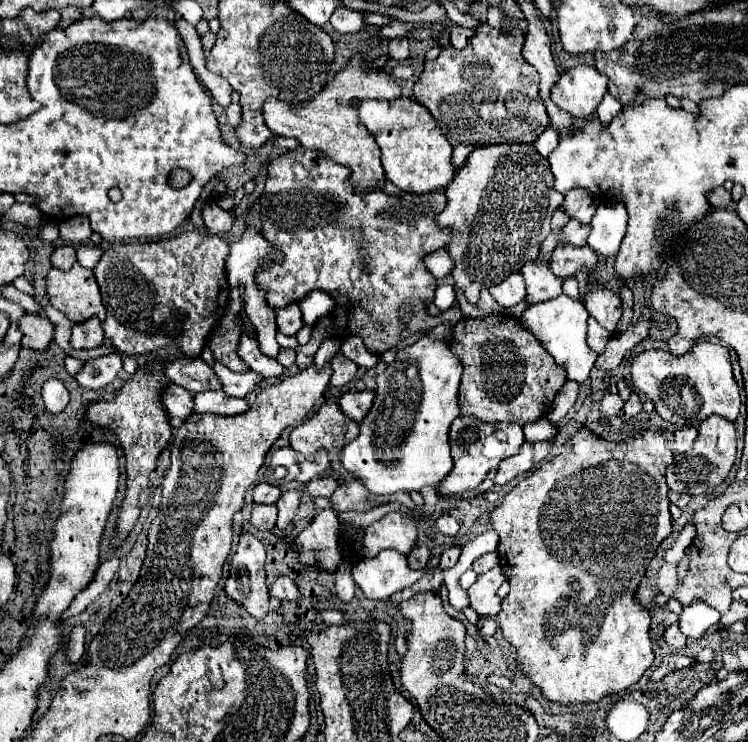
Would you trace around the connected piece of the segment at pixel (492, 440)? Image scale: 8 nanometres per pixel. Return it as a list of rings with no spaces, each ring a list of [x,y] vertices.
[[[459,416],[451,424],[449,444],[451,444],[453,468],[437,486],[437,492],[443,494],[443,498],[461,496],[465,492],[475,490],[485,480],[485,476],[491,468],[497,468],[501,460],[519,452],[519,448],[523,444],[523,430],[519,424],[513,424],[513,422],[487,424],[487,422],[479,422],[477,418]]]

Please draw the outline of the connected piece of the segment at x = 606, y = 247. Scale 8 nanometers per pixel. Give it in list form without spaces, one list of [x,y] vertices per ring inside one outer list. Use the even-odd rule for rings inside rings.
[[[609,200],[599,204],[591,220],[589,246],[603,256],[617,254],[619,244],[627,230],[627,218],[629,216],[621,200]]]

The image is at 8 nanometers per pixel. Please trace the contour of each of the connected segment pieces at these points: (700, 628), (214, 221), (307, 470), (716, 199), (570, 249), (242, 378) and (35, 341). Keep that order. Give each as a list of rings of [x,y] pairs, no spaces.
[[[695,600],[693,604],[683,608],[679,616],[679,626],[687,638],[699,638],[705,630],[715,626],[719,618],[721,614],[715,608],[707,606],[703,600]]]
[[[211,202],[203,208],[203,220],[205,220],[207,230],[213,234],[215,232],[227,232],[227,230],[231,230],[231,224],[233,224],[231,212],[221,210],[215,202]]]
[[[301,462],[301,474],[297,476],[297,480],[303,482],[303,484],[307,484],[307,482],[313,480],[315,476],[319,476],[325,468],[327,468],[327,466],[323,466],[323,464],[319,464],[319,462]]]
[[[715,188],[707,192],[707,200],[713,208],[727,208],[731,204],[731,194],[725,188]]]
[[[557,244],[549,256],[549,268],[555,276],[577,276],[583,272],[591,272],[597,264],[597,254],[589,246],[571,246],[571,244]]]
[[[219,362],[215,364],[215,372],[219,374],[219,380],[223,382],[223,392],[231,394],[235,398],[245,398],[263,380],[263,376],[253,370],[233,372],[233,370],[227,370],[225,366],[219,366]]]
[[[39,314],[23,316],[23,320],[19,320],[19,330],[23,330],[21,346],[37,352],[45,352],[55,336],[55,324]]]

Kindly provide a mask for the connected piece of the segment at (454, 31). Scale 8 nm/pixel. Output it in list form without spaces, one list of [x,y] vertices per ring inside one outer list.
[[[453,26],[451,28],[451,36],[449,36],[449,44],[451,48],[465,48],[469,44],[469,40],[473,38],[475,30],[473,28],[461,28],[461,26]]]

